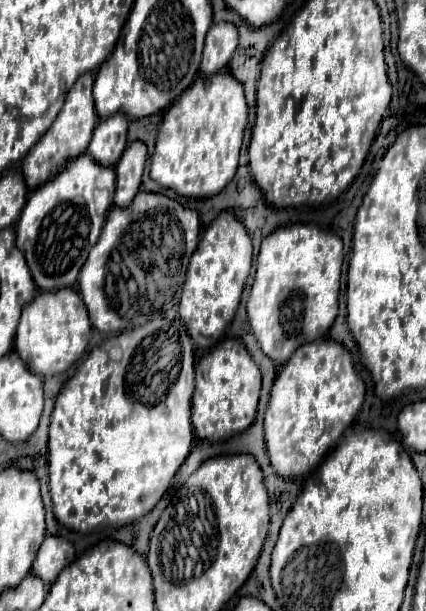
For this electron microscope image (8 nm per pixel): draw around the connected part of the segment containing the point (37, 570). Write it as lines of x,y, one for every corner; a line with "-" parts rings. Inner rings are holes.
46,535
36,563
32,565
32,573
40,579
44,579
46,585
52,585
56,581
56,575
68,565
72,563
76,557
74,545
64,539
64,537
56,537
56,535

